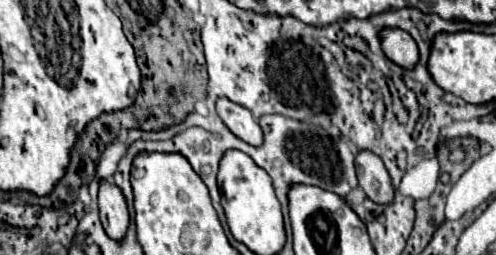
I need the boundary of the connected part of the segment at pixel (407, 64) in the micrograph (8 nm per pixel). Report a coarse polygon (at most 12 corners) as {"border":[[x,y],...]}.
{"border":[[382,29],[384,55],[404,69],[418,61],[410,33]]}

